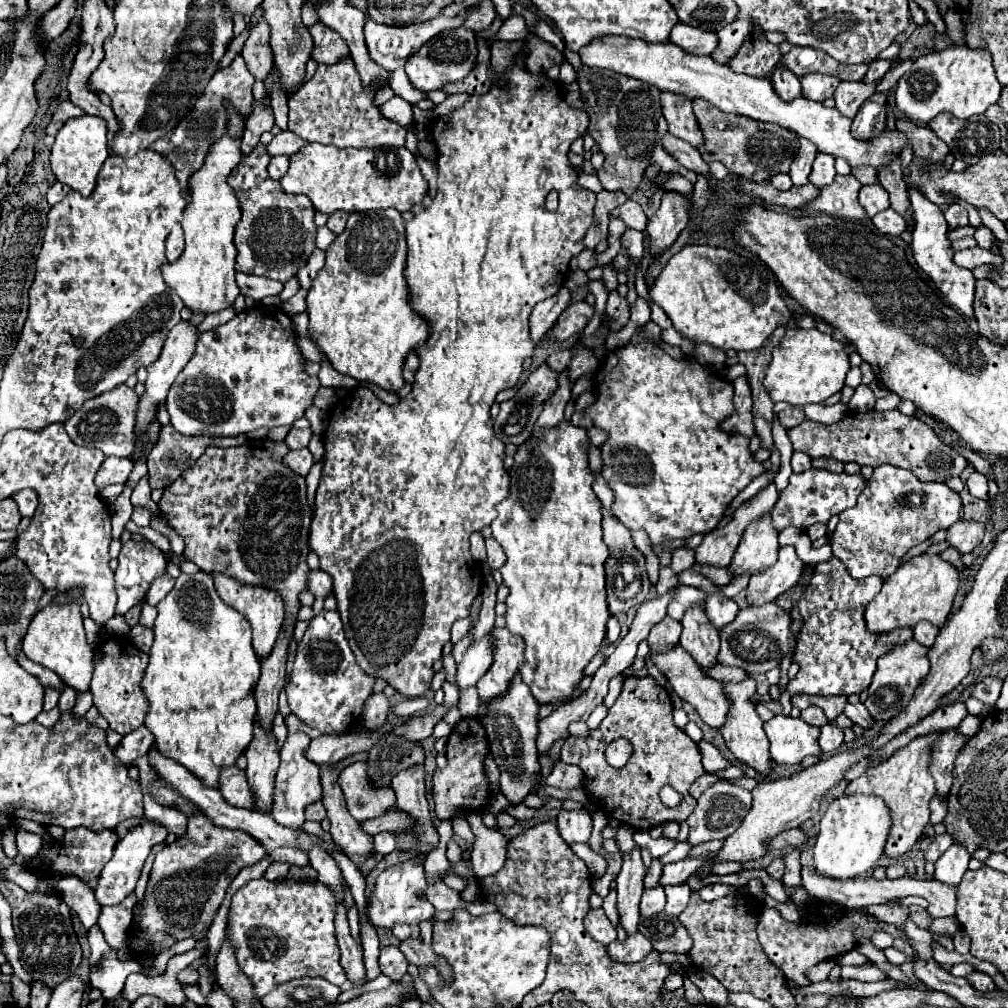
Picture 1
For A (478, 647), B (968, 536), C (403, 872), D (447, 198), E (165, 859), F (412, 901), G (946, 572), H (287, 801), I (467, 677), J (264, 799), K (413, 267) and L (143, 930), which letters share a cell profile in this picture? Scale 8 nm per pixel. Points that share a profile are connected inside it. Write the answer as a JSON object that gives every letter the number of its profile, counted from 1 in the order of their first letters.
{"A":1,"B":2,"C":3,"D":4,"E":5,"F":3,"G":6,"H":7,"I":1,"J":8,"K":4,"L":5}

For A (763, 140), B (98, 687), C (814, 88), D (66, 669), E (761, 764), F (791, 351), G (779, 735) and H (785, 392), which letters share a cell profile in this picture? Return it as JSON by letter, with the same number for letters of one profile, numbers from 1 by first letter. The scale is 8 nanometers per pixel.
{"A":1,"B":2,"C":3,"D":4,"E":5,"F":6,"G":7,"H":6}

